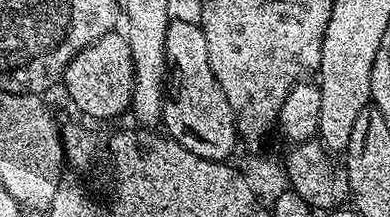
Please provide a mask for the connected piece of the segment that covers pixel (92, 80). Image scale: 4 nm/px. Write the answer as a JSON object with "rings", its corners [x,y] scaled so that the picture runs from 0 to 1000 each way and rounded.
{"rings":[[[287,152],[238,189],[167,318],[156,369],[156,401],[172,415],[177,452],[192,470],[192,493],[203,512],[215,512],[233,548],[295,548],[313,512],[323,516],[336,484],[341,447],[341,244],[331,244],[331,189],[323,157]]]}

